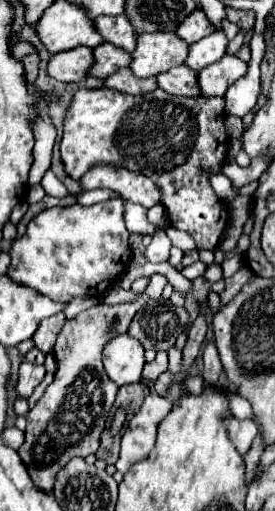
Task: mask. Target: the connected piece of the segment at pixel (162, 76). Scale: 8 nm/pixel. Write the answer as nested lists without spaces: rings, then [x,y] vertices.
[[[179,65],[169,71],[159,73],[155,79],[157,79],[157,87],[161,87],[169,95],[197,97],[199,89],[195,85],[195,75],[197,73],[191,73],[191,69],[187,69],[185,65]]]

